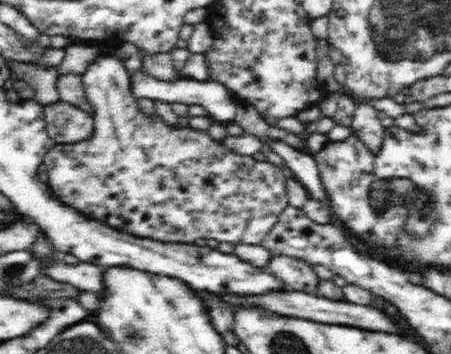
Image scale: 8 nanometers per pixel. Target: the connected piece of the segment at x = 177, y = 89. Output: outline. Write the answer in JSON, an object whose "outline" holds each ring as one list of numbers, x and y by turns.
{"outline":[[146,70,138,71,131,76,131,93,138,98,151,98,153,101,161,100,162,102,182,102,187,105,200,105,206,109,207,116,213,121,220,124,233,122,238,101,234,98,230,89,220,81,198,81,194,79,178,79,175,81,164,81,152,77]]}

